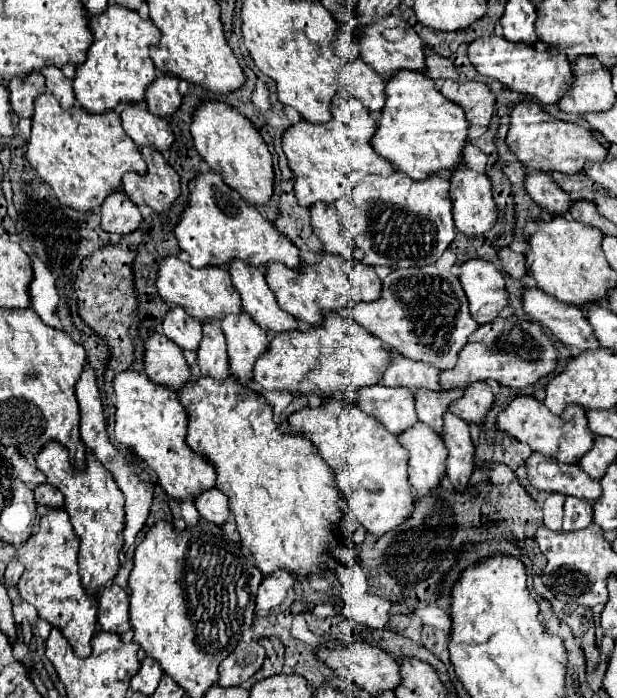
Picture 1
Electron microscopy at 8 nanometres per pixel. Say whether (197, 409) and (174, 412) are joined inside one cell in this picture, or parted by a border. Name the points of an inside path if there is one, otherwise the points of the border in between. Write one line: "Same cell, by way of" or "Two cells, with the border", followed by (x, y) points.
Two cells, with the border (177, 390), (180, 403), (186, 408), (186, 413), (188, 413), (189, 423), (186, 441), (196, 453), (206, 457), (214, 466), (216, 470), (215, 486)

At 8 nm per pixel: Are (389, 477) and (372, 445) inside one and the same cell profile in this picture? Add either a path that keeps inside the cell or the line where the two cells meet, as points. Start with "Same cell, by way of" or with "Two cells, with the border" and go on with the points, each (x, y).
Same cell, by way of (377, 464)

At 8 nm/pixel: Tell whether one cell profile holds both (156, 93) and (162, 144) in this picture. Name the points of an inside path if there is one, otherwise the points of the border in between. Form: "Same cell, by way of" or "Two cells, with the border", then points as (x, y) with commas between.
Two cells, with the border (145, 100), (145, 104), (147, 104), (150, 113), (155, 113), (157, 116), (169, 118)

